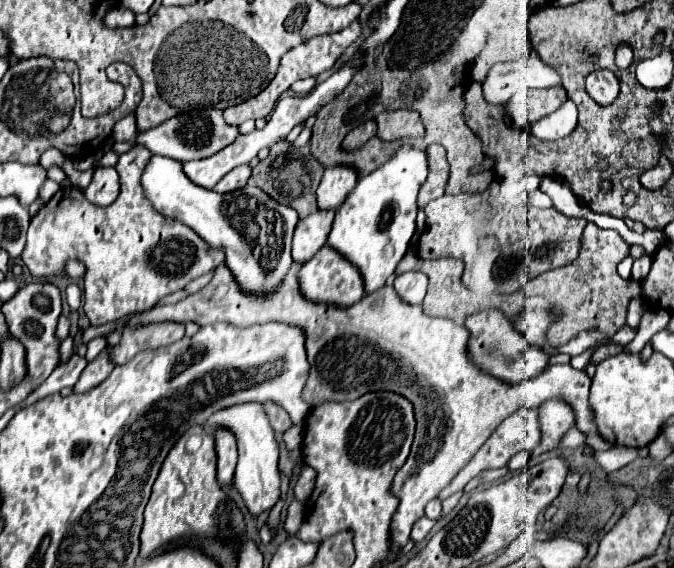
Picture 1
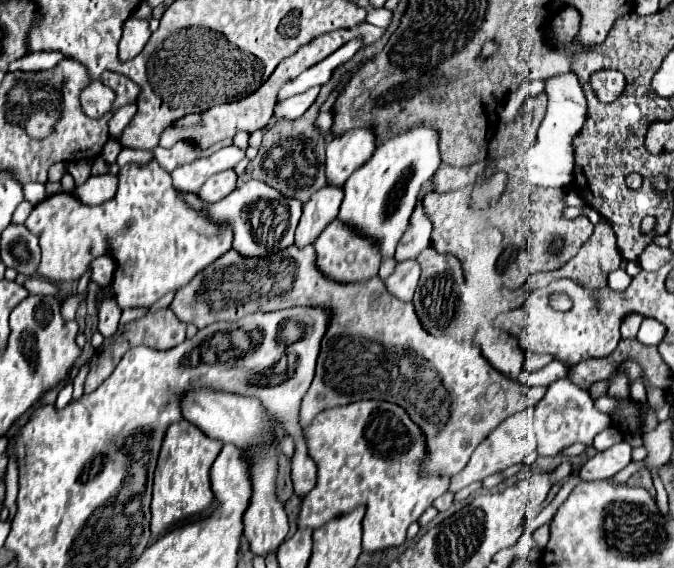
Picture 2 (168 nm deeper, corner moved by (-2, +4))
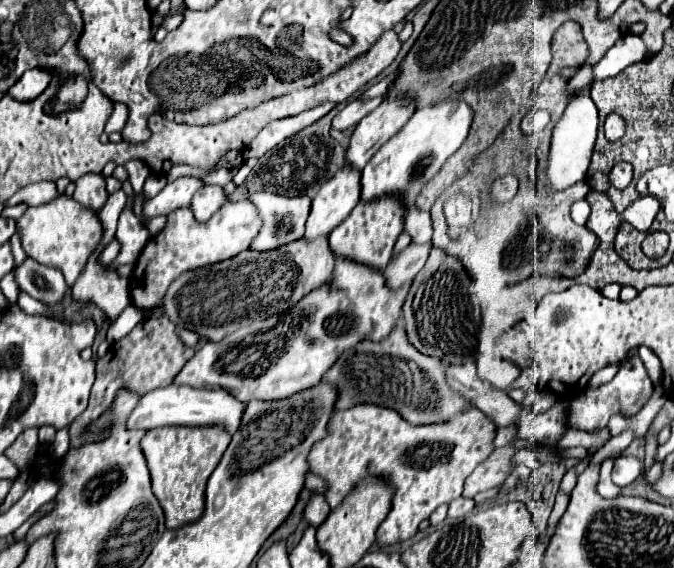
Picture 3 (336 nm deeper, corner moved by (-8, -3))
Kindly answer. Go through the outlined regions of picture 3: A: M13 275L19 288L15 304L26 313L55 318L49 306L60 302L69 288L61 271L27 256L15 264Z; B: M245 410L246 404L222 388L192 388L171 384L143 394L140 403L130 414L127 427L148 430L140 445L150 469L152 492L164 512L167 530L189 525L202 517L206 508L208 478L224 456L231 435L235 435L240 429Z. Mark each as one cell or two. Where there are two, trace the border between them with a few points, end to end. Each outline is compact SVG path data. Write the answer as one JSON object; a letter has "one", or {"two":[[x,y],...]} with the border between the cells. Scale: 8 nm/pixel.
{"A":{"two":[[19,290],[24,290],[48,306]]},"B":{"two":[[148,430],[166,425],[219,425],[230,436]]}}

